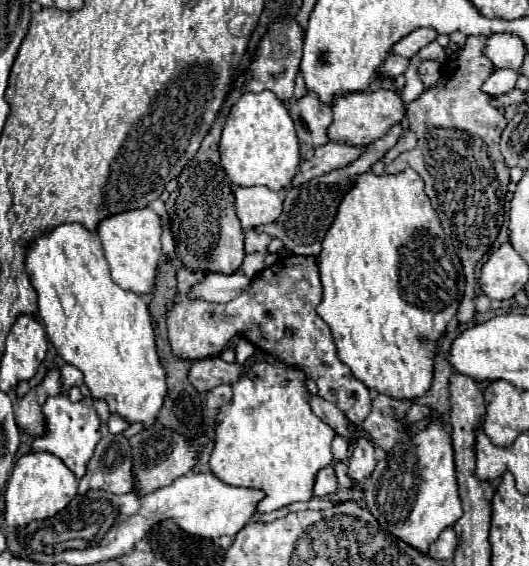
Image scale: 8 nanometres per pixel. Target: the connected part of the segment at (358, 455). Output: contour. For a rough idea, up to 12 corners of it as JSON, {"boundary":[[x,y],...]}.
{"boundary":[[359,438],[349,458],[349,476],[365,480],[375,468],[375,448]]}

